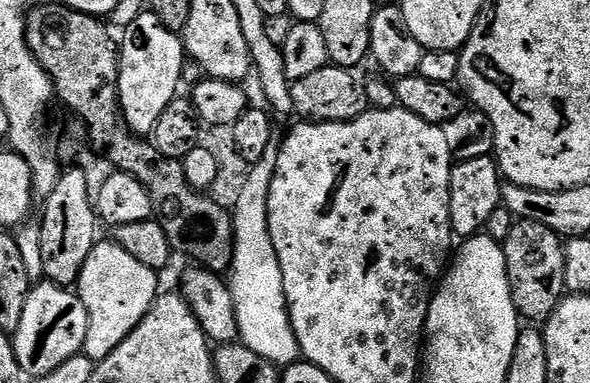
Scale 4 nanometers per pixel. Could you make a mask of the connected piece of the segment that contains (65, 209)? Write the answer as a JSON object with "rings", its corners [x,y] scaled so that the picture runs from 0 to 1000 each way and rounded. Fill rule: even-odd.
{"rings":[[[136,441],[105,444],[93,493],[86,493],[86,504],[75,512],[73,530],[76,554],[71,556],[69,572],[66,569],[66,590],[76,728],[86,739],[98,739],[102,749],[122,752],[141,713],[147,671],[154,671],[154,650],[168,632],[161,520],[149,499],[142,449]]]}

